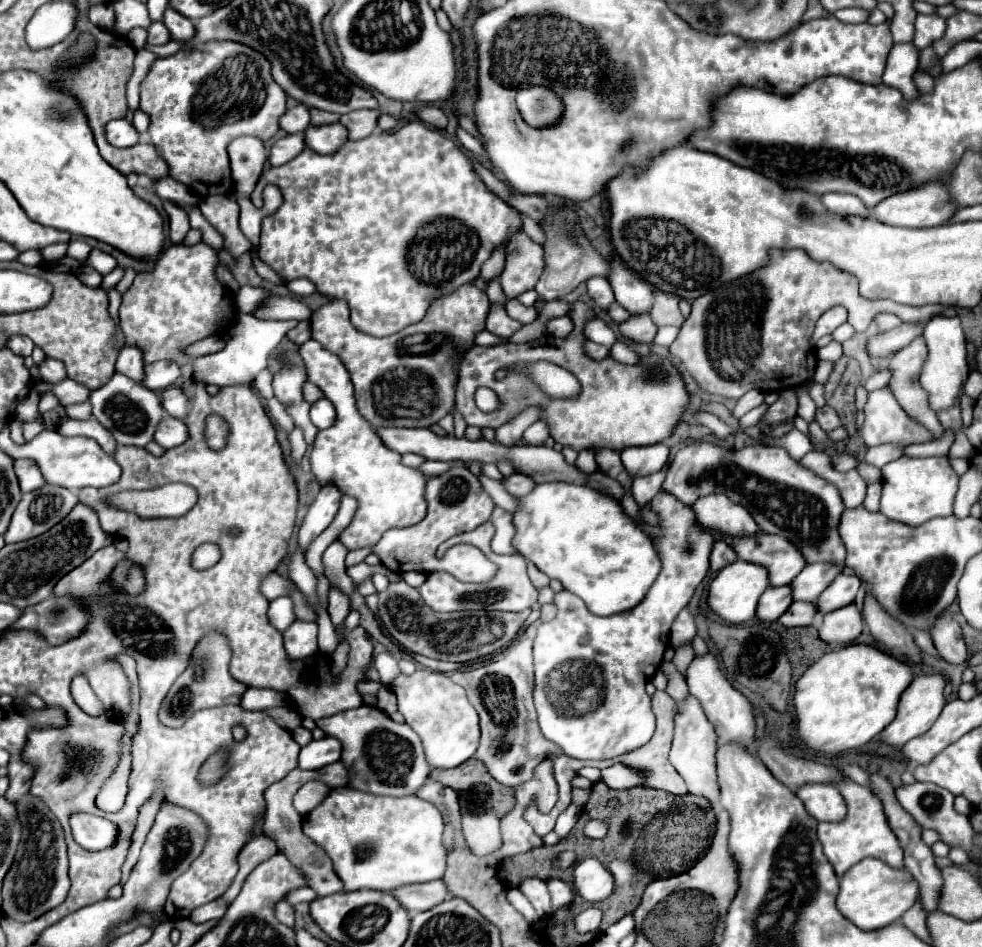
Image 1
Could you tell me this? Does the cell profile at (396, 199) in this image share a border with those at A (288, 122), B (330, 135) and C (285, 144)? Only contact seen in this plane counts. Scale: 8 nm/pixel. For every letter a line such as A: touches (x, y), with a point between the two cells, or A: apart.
A: apart
B: touches (324, 153)
C: touches (289, 160)

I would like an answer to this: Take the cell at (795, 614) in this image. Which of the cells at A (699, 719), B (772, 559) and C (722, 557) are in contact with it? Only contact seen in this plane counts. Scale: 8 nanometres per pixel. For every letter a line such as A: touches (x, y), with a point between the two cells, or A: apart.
A: apart
B: apart
C: apart

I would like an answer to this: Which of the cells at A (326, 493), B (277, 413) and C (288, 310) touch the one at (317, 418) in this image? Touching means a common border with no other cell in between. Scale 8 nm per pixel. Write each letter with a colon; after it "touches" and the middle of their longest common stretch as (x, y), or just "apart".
A: apart
B: apart
C: apart

